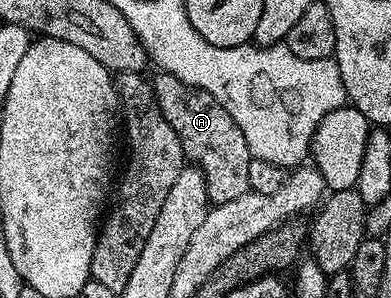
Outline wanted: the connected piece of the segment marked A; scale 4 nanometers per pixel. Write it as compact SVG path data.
M159 72L156 75L153 85L161 116L165 116L165 120L169 120L169 128L177 132L184 159L205 176L208 203L220 206L248 194L251 190L249 164L252 157L249 144L245 144L245 136L241 136L241 128L237 128L233 116L229 116L229 112L225 112L225 108L221 108L209 92L187 86L172 74Z

